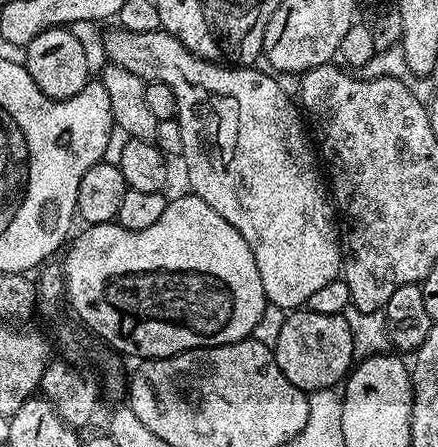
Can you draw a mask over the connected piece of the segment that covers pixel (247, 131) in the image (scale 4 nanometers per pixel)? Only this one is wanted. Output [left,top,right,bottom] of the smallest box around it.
[104,27,342,310]

